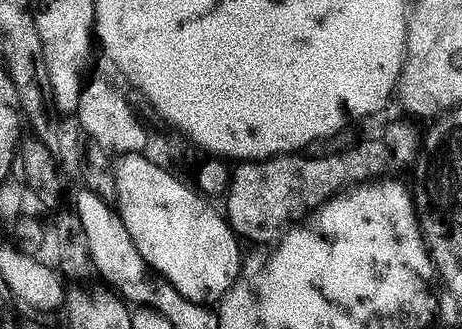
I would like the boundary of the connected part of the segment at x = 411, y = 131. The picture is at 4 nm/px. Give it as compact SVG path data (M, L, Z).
M388 124L380 137L371 137L352 149L336 151L330 157L313 158L308 155L271 157L267 161L245 161L229 177L225 194L227 224L235 230L236 237L244 242L256 241L257 246L266 241L278 242L292 227L307 220L325 203L356 185L395 175L398 169L414 166L425 140L415 125Z

